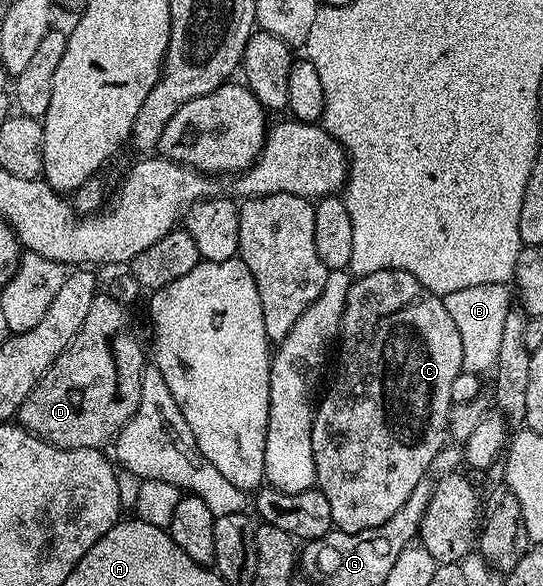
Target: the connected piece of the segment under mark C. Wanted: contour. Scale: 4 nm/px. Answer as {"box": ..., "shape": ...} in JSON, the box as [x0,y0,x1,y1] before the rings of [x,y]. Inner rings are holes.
{"box":[311,269,463,535],"shape":[[[383,269],[379,273],[367,273],[354,278],[349,284],[347,301],[341,318],[341,334],[339,347],[341,352],[337,355],[337,372],[333,375],[333,384],[324,391],[316,404],[311,425],[311,451],[315,457],[315,473],[317,474],[316,490],[322,491],[331,505],[331,517],[336,530],[350,535],[359,533],[363,529],[375,529],[383,525],[383,521],[391,521],[399,509],[411,497],[411,489],[419,485],[419,481],[430,474],[435,453],[439,453],[449,439],[449,410],[453,408],[451,385],[455,377],[462,373],[463,345],[459,341],[459,329],[455,329],[455,321],[451,321],[451,313],[447,313],[445,301],[442,296],[428,291],[415,277],[406,271],[392,271]]]}

